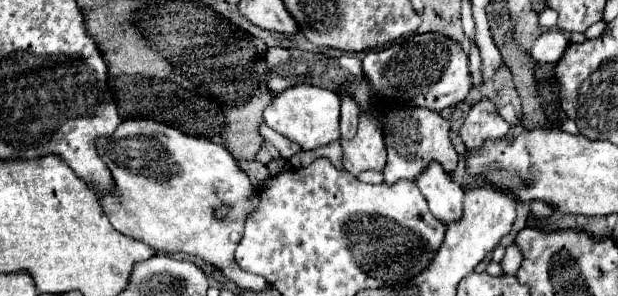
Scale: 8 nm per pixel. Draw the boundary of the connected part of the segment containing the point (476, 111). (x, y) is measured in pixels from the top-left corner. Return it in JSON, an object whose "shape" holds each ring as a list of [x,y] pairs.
{"shape":[[[484,99],[476,103],[466,115],[464,125],[460,127],[460,139],[466,151],[474,151],[482,149],[486,141],[502,139],[508,133],[508,129],[510,125],[496,113],[494,103]]]}

